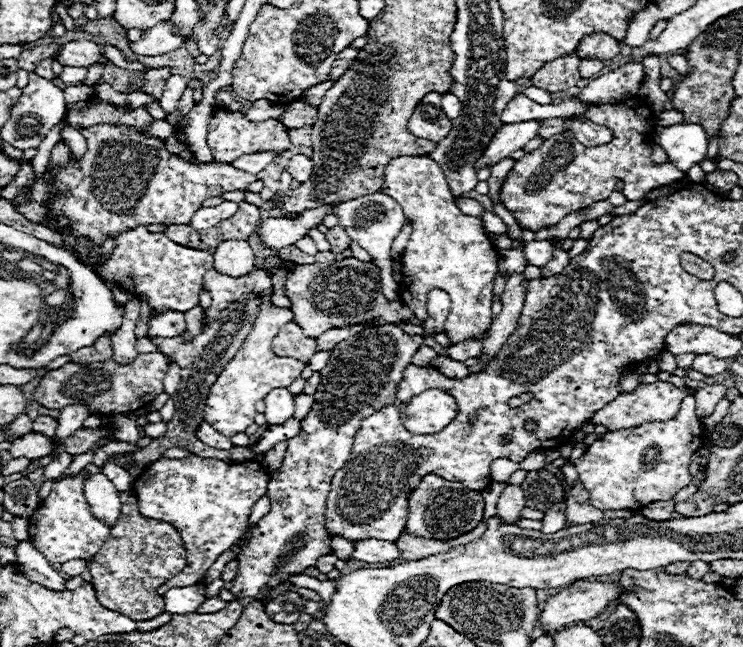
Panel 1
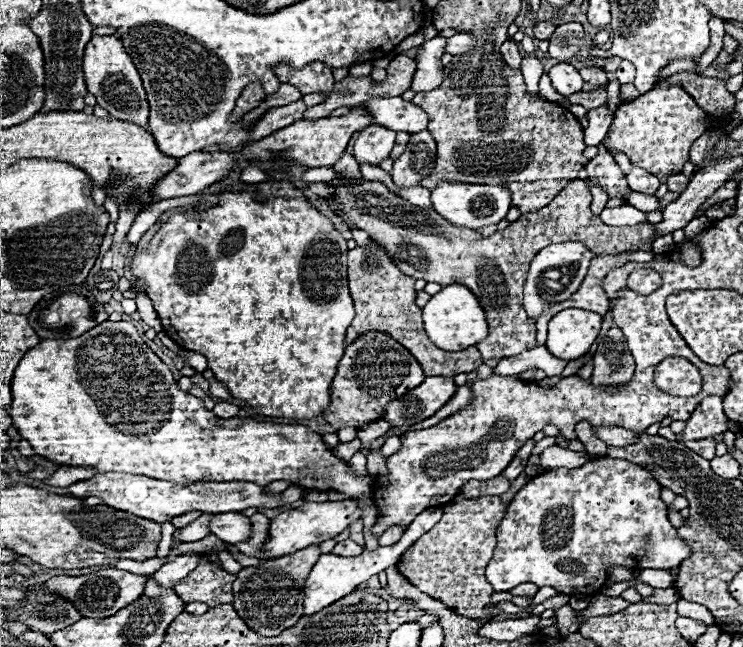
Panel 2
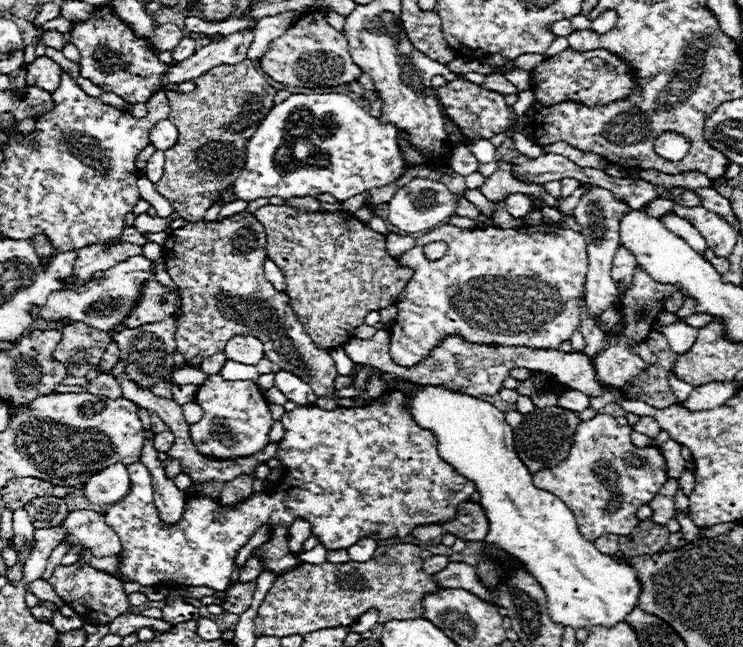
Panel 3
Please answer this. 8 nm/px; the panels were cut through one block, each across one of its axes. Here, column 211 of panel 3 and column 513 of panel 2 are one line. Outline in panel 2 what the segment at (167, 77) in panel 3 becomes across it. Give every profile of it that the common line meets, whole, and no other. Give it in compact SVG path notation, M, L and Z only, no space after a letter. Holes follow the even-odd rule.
M506 40L506 42L502 44L502 48L500 48L500 54L502 54L504 62L506 62L510 68L516 68L516 70L520 68L520 64L522 64L522 56L520 56L520 52L518 52L516 42Z

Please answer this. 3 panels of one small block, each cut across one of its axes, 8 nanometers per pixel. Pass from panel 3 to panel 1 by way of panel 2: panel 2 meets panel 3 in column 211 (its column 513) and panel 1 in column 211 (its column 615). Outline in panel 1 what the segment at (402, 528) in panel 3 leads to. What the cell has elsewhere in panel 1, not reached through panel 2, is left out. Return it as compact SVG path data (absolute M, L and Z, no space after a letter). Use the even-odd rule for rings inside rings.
M190 454L186 458L160 458L144 468L144 474L132 484L140 514L170 522L186 546L186 568L158 588L160 596L170 588L196 586L204 580L216 558L246 530L252 506L266 496L266 484L268 472L256 460L228 464L216 458Z

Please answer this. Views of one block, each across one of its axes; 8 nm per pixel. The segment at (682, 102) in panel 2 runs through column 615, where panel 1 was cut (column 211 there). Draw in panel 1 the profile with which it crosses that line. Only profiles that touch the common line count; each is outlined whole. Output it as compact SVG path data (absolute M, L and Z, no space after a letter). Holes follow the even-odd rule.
M216 108L212 112L210 118L210 126L208 126L208 146L214 154L214 158L218 162L232 162L244 154L252 154L252 152L286 152L290 148L290 138L286 128L282 126L282 122L278 120L264 120L264 122L248 122L244 114L240 112L230 112L226 108Z

